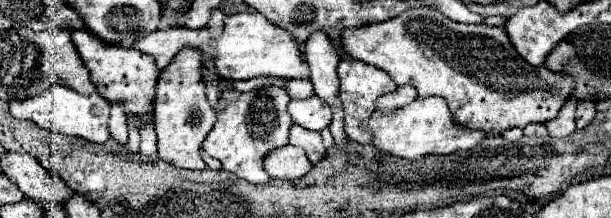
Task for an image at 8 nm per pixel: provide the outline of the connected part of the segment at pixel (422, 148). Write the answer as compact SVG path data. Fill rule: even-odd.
M427 97L427 99L415 99L403 109L397 109L393 113L373 113L369 121L365 123L365 129L371 129L373 139L371 143L389 155L403 157L409 161L419 161L425 155L451 155L455 151L467 151L475 147L485 135L463 129L453 121L453 115L441 97Z

